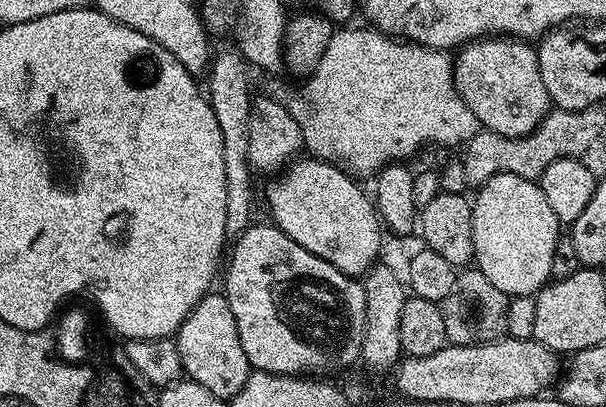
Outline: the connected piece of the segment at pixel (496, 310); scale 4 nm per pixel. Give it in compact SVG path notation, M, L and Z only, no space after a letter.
M467 269L456 274L455 284L449 297L442 301L447 341L453 347L472 347L482 343L495 343L508 334L507 318L511 315L512 300L485 273Z

